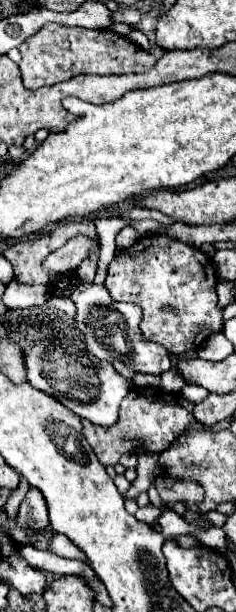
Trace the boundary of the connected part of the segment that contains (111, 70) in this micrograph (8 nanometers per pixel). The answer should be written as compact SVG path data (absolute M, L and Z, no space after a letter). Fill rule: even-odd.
M53 22L27 38L25 44L19 46L19 52L23 56L19 62L23 84L31 90L69 80L77 74L143 74L157 64L153 54L141 50L137 44L113 30L69 28Z

